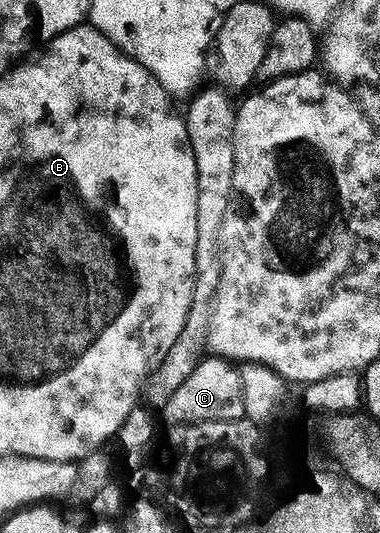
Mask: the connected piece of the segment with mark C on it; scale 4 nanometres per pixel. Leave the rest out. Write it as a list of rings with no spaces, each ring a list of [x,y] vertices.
[[[220,358],[202,359],[201,365],[171,394],[163,409],[165,420],[173,426],[201,422],[223,422],[246,419],[244,408],[243,378],[236,363]]]

